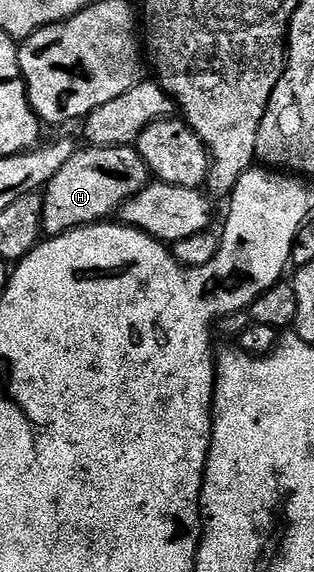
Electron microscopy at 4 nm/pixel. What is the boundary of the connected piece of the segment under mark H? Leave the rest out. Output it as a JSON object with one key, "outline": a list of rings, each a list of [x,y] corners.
{"outline":[[[81,147],[54,174],[48,187],[43,189],[42,232],[45,237],[61,236],[86,224],[99,224],[107,221],[111,214],[119,213],[123,206],[150,183],[150,173],[146,162],[135,147],[94,148]]]}

